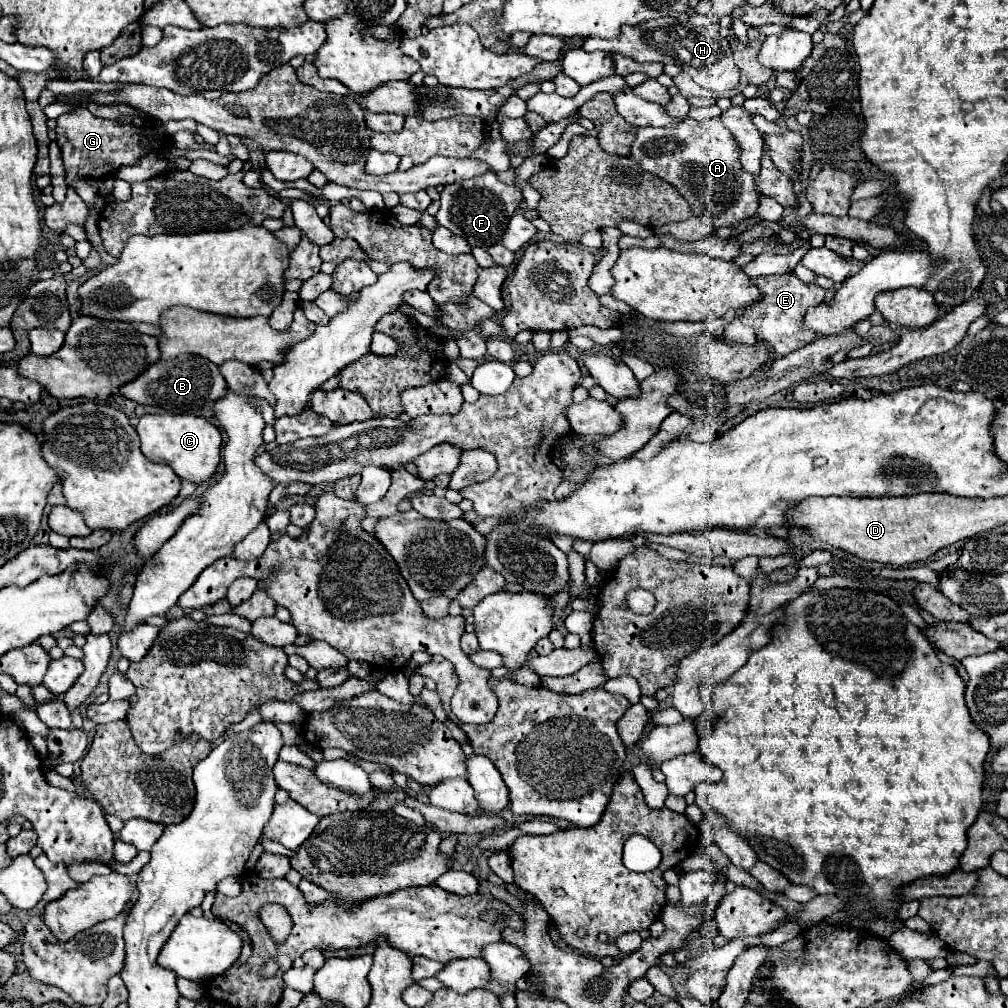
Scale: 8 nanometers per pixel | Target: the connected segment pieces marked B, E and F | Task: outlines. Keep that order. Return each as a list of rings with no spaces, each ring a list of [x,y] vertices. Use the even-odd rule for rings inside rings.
[[[182,354],[174,360],[154,362],[150,368],[146,368],[142,376],[134,378],[130,384],[124,384],[120,394],[138,404],[160,406],[174,414],[192,414],[214,422],[212,404],[226,394],[226,380],[222,378],[218,366],[210,360],[192,354]]]
[[[782,274],[782,276],[758,276],[752,280],[760,290],[764,290],[764,300],[756,302],[750,310],[742,314],[742,324],[756,328],[758,340],[772,346],[776,356],[786,356],[794,352],[796,348],[806,346],[814,340],[814,334],[806,332],[802,328],[802,320],[806,314],[806,308],[818,306],[824,300],[826,290],[816,284],[802,284],[798,276],[794,274]]]
[[[484,172],[482,176],[444,186],[440,194],[440,210],[436,214],[436,220],[440,226],[446,226],[452,234],[466,238],[470,246],[486,248],[500,242],[500,236],[504,234],[508,220],[512,218],[520,202],[522,202],[522,192],[516,184],[504,184],[498,180],[494,172]],[[456,198],[462,198],[462,206],[458,212],[454,212]]]

